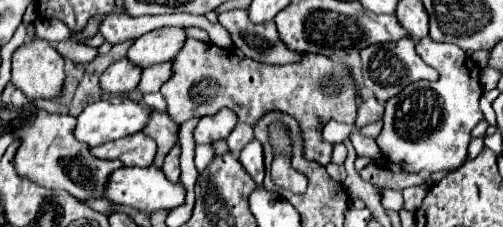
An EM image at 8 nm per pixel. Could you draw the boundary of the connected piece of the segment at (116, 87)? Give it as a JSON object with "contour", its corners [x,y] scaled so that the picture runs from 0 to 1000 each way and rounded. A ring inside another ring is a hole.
{"contour":[[[245,256],[225,273],[201,335],[201,388],[205,405],[229,405],[229,414],[249,414],[272,388],[276,352],[280,352],[280,317],[284,300],[264,282],[260,264]]]}

